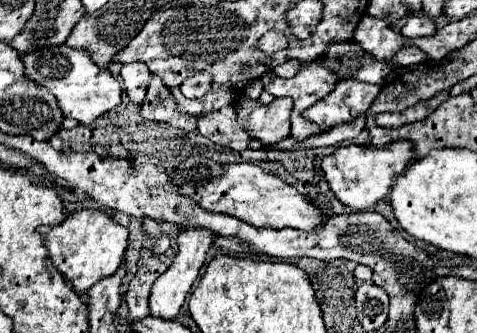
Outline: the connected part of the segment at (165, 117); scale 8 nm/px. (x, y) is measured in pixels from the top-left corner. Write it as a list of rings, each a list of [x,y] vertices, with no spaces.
[[[152,76],[148,94],[146,94],[146,104],[142,104],[140,114],[146,120],[156,120],[156,122],[166,122],[174,128],[180,128],[184,132],[192,132],[196,130],[198,118],[194,116],[182,116],[176,110],[176,102],[170,94],[170,90],[162,84],[162,80],[158,76]]]

